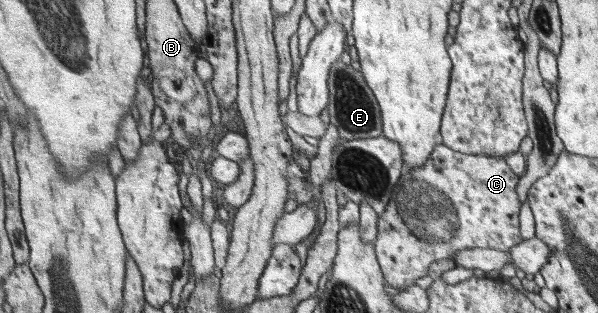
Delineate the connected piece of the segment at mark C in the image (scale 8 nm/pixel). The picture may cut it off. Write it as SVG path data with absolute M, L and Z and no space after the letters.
M438 145L426 166L405 171L396 186L394 197L382 216L379 216L378 238L375 243L389 286L406 290L416 280L428 276L434 262L454 259L455 251L471 248L492 248L510 253L525 239L520 232L522 201L517 188L521 176L516 174L504 157L468 155Z

